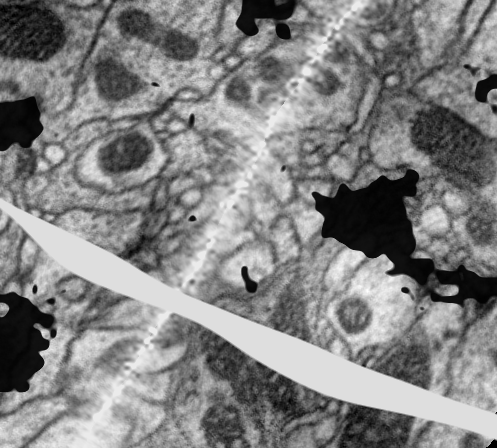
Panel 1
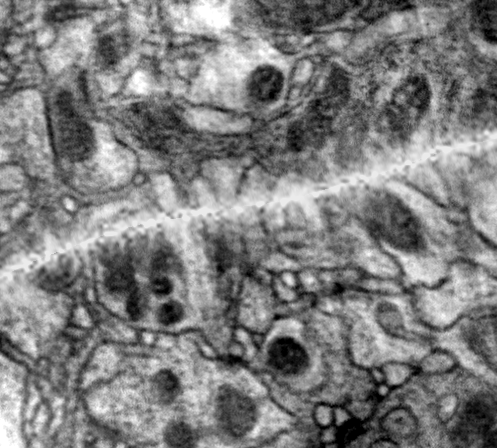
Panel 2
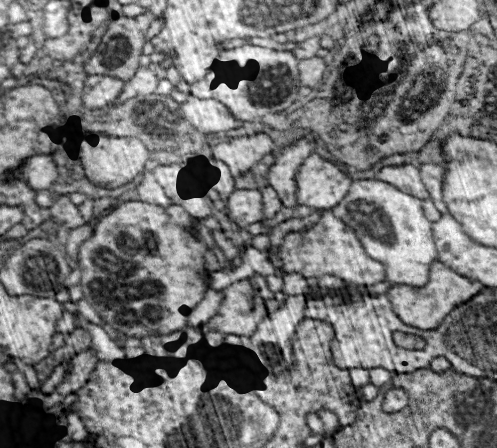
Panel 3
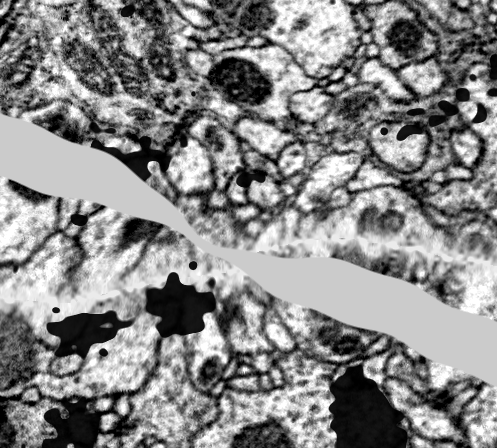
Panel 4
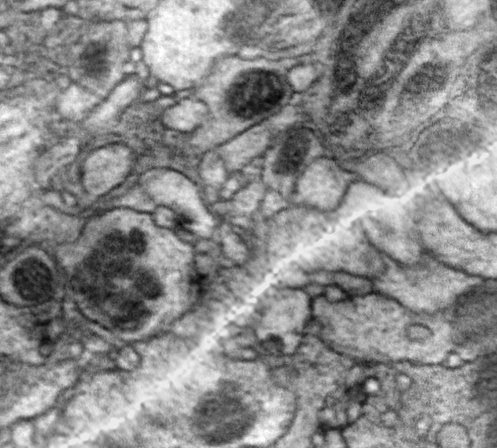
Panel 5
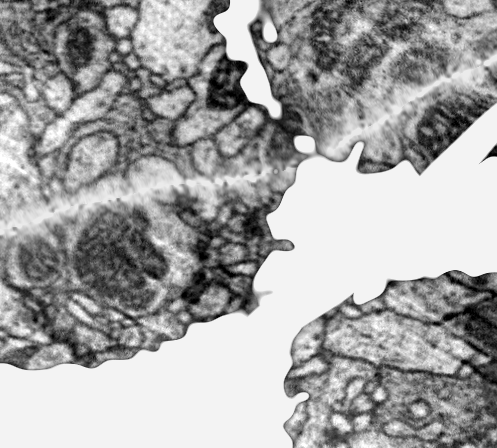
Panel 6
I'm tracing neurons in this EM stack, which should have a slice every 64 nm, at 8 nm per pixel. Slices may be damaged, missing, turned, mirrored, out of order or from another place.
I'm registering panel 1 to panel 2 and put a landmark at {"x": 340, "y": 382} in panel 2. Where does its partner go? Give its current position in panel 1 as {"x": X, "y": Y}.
{"x": 69, "y": 186}

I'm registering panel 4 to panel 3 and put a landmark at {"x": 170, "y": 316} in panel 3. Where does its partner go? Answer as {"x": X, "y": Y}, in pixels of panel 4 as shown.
{"x": 306, "y": 340}

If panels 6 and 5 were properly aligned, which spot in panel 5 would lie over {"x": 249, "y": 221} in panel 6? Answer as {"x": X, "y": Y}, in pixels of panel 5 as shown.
{"x": 244, "y": 240}

